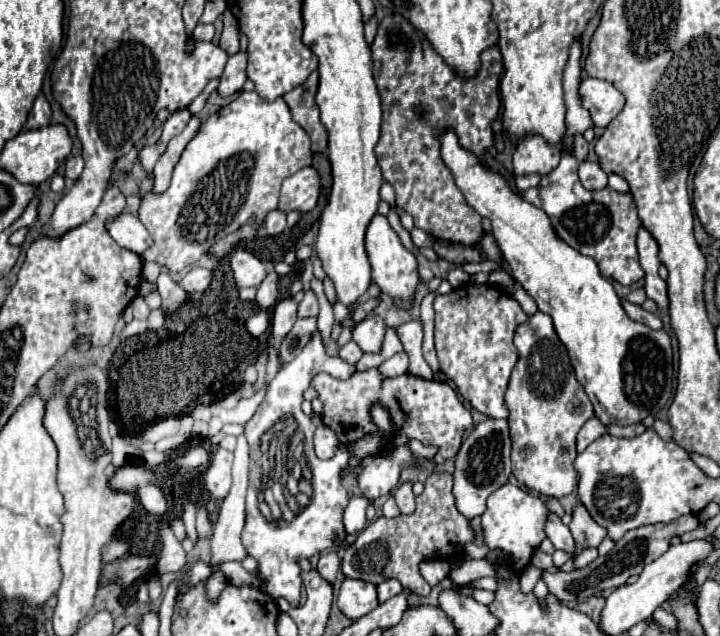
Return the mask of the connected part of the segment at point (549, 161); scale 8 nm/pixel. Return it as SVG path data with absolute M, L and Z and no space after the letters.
M525 137L513 153L513 173L549 175L561 161L561 147L545 143L543 137Z

